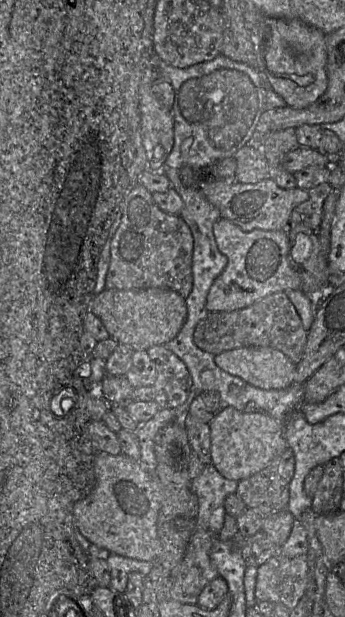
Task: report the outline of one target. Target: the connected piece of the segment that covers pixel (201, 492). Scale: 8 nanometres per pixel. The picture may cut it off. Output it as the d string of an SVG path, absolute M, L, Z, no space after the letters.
M206 465L202 473L192 480L191 490L197 496L199 502L199 513L196 530L209 530L218 537L223 525L226 510L224 502L229 494L236 493L238 482L225 478L218 472L214 465Z

